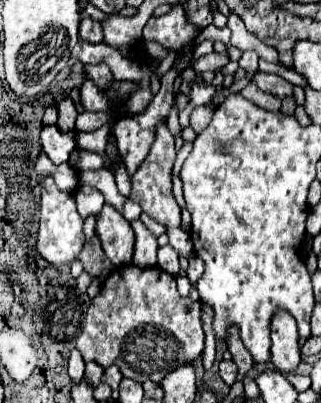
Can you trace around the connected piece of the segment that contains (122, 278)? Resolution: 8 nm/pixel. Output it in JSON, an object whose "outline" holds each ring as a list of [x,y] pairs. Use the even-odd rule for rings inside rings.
{"outline":[[[133,264],[121,266],[107,276],[107,280],[101,286],[101,292],[91,300],[85,328],[77,338],[77,348],[83,352],[85,362],[93,360],[105,368],[117,364],[125,378],[137,382],[145,382],[145,380],[161,382],[165,374],[173,372],[177,366],[193,364],[203,354],[205,330],[203,330],[201,314],[203,314],[201,302],[189,304],[183,296],[179,296],[175,276],[165,274],[165,270],[157,270],[157,266],[145,270]]]}

